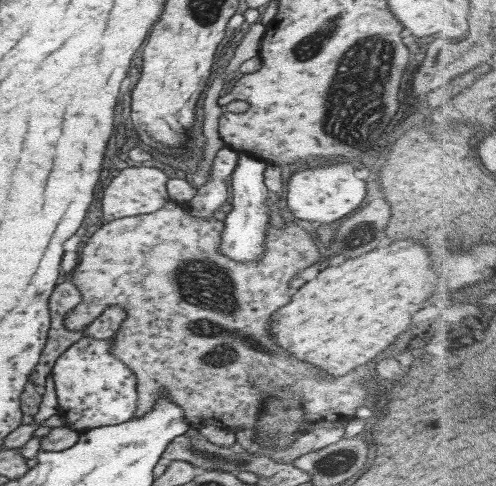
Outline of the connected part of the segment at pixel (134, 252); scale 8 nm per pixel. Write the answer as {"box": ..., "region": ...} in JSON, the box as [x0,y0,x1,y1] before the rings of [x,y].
{"box":[63,200,367,431],"region":[[[170,200],[164,203],[158,211],[142,215],[119,217],[118,219],[104,222],[98,228],[87,231],[84,236],[82,249],[80,248],[80,261],[78,261],[77,265],[71,271],[72,278],[70,281],[77,287],[81,295],[81,300],[77,303],[77,306],[74,306],[65,315],[63,326],[68,331],[81,331],[83,327],[94,321],[94,318],[100,315],[107,307],[119,305],[123,309],[125,316],[113,334],[109,353],[118,361],[126,364],[126,367],[128,367],[136,378],[136,412],[132,415],[132,419],[144,416],[146,412],[150,412],[157,397],[159,397],[159,393],[163,393],[167,399],[171,399],[178,407],[182,408],[183,420],[192,427],[212,425],[231,431],[237,431],[239,429],[254,430],[255,423],[258,419],[258,408],[260,408],[261,401],[263,401],[263,392],[279,391],[279,389],[285,389],[286,392],[289,391],[292,395],[297,395],[299,405],[302,407],[302,412],[304,412],[305,420],[334,422],[354,417],[357,408],[365,407],[362,405],[364,405],[364,397],[366,397],[367,392],[364,386],[360,384],[361,377],[358,377],[354,370],[340,377],[336,377],[335,375],[328,375],[325,371],[317,369],[317,367],[313,367],[310,363],[304,363],[303,361],[302,363],[298,363],[296,359],[288,359],[292,355],[288,355],[287,351],[278,347],[278,344],[271,337],[271,331],[269,331],[269,319],[272,317],[273,311],[286,305],[292,296],[292,293],[288,290],[288,282],[294,276],[300,276],[308,267],[315,269],[317,266],[316,261],[320,257],[319,252],[322,249],[313,244],[310,234],[306,233],[306,230],[298,222],[288,222],[284,223],[281,228],[278,226],[268,226],[265,229],[263,254],[256,261],[237,262],[219,252],[220,234],[223,227],[223,221],[216,220],[215,218],[197,218],[191,216],[182,209],[182,206]]]}

